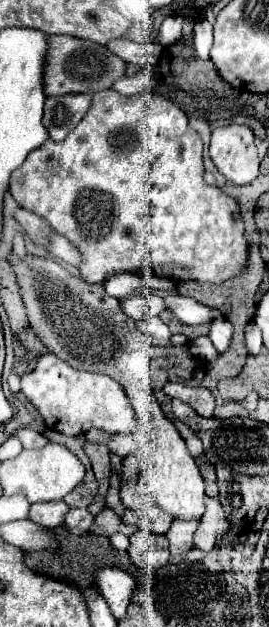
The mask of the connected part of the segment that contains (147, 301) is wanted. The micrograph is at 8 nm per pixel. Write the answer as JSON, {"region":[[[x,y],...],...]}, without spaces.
{"region":[[[143,293],[143,295],[133,295],[133,297],[127,297],[121,301],[121,307],[125,311],[127,317],[139,321],[139,319],[145,319],[147,317],[147,311],[151,305],[157,305],[157,315],[165,309],[165,301],[163,297],[159,295],[153,295],[153,293]]]}

